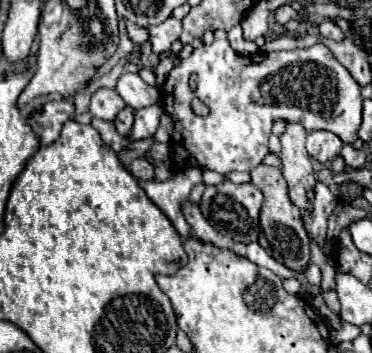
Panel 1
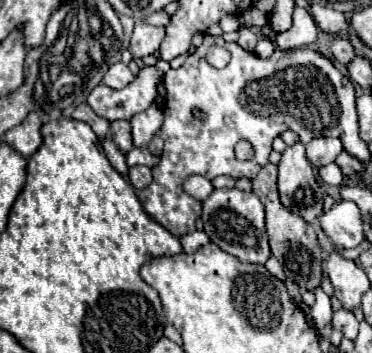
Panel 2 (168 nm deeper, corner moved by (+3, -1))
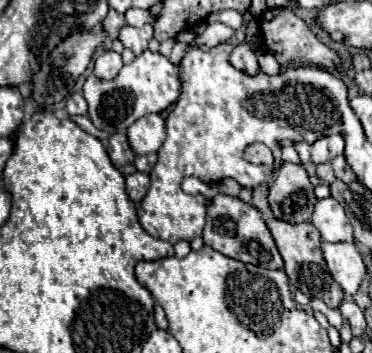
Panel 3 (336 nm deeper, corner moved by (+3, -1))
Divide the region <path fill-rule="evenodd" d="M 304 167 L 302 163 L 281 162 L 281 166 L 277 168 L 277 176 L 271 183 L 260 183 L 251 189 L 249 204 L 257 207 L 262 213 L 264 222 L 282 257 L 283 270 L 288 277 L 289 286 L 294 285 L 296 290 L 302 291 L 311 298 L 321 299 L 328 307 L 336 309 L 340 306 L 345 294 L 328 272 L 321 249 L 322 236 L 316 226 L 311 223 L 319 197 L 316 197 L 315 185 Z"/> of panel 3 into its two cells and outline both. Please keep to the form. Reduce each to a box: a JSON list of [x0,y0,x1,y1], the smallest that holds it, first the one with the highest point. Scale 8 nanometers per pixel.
[[268,162,319,224],[249,183,345,309]]

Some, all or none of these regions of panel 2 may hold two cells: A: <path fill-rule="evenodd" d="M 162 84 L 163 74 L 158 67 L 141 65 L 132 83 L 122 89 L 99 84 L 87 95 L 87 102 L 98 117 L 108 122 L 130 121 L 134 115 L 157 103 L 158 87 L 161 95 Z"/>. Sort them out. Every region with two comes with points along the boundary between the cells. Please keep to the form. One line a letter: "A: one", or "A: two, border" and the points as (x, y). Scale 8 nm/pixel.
A: one

